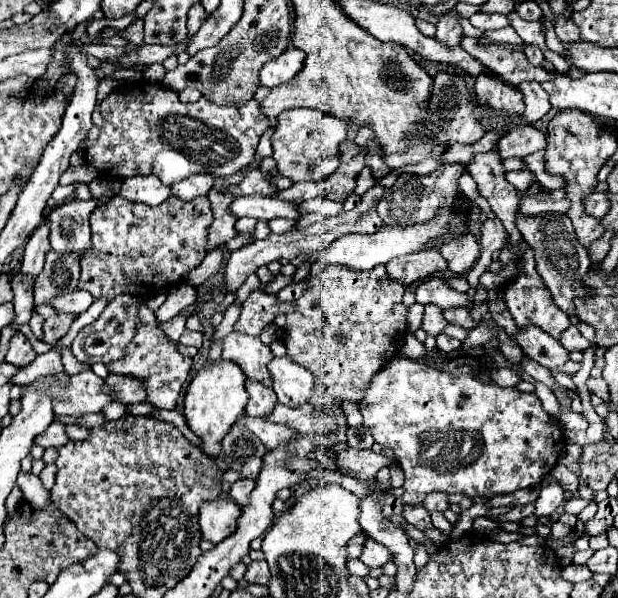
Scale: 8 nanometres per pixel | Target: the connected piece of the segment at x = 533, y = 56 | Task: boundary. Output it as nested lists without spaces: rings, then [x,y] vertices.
[[[526,45],[526,47],[524,47],[524,55],[526,55],[528,61],[530,61],[532,65],[536,65],[536,67],[540,67],[542,61],[544,61],[544,53],[542,53],[542,49],[540,49],[538,45]]]

